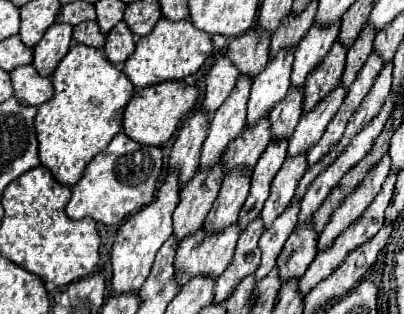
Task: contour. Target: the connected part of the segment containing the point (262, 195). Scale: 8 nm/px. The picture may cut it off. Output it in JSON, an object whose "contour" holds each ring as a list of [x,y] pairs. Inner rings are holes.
{"contour":[[[287,140],[269,142],[267,150],[261,154],[259,162],[255,164],[255,170],[251,176],[251,190],[239,212],[239,220],[237,220],[241,230],[245,230],[249,222],[259,218],[263,204],[269,198],[269,186],[285,162],[285,152],[287,152]]]}

